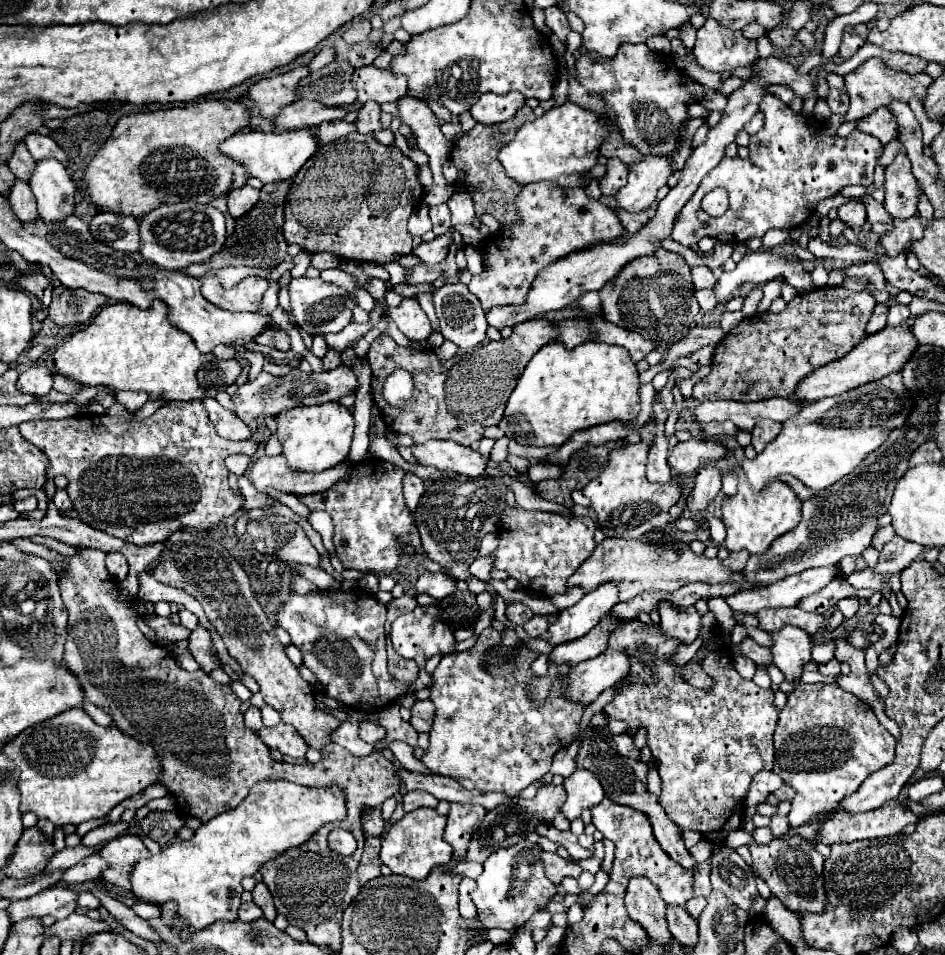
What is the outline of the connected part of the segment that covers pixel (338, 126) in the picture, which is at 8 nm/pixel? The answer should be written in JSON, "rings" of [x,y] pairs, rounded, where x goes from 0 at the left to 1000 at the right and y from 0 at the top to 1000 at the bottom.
{"rings":[[[351,126],[351,128],[343,128],[334,134],[328,134],[330,142],[334,142],[334,147],[339,147],[339,151],[347,151],[351,147],[358,147],[358,145],[370,140],[372,136],[377,136],[377,130],[368,130],[364,126]]]}

